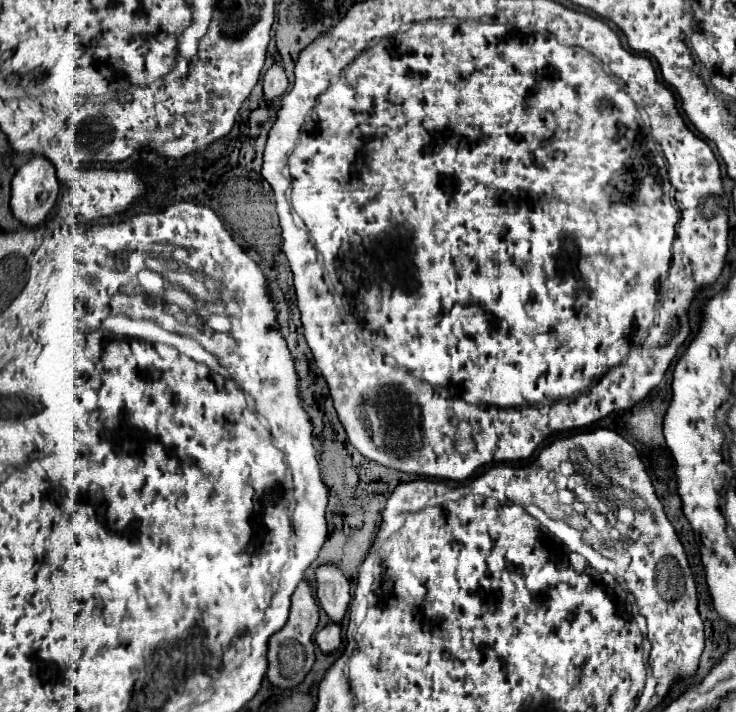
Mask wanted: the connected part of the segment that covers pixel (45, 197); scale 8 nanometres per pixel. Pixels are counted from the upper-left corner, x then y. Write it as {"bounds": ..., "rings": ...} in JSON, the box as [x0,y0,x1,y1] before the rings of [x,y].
{"bounds":[12,156,58,226],"rings":[[[44,156],[28,160],[12,180],[12,214],[26,226],[38,226],[58,198],[58,178]]]}

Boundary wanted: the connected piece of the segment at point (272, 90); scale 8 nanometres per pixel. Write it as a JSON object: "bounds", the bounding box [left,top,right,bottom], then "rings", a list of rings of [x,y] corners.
{"bounds":[264,64,288,104],"rings":[[[274,64],[266,74],[264,74],[264,100],[272,104],[278,96],[282,96],[288,88],[288,78],[284,74],[282,64]]]}

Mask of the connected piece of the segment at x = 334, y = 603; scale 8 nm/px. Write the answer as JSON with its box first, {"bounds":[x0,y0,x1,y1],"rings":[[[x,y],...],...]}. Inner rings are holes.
{"bounds":[316,566,350,624],"rings":[[[320,566],[316,580],[320,606],[334,624],[340,624],[350,604],[350,582],[336,566]]]}

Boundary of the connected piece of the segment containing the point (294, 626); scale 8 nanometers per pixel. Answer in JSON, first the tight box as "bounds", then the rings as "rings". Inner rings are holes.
{"bounds":[268,580,318,688],"rings":[[[302,580],[292,596],[292,608],[288,622],[268,642],[268,680],[278,688],[298,686],[314,664],[314,634],[318,628],[318,604],[308,580]]]}

